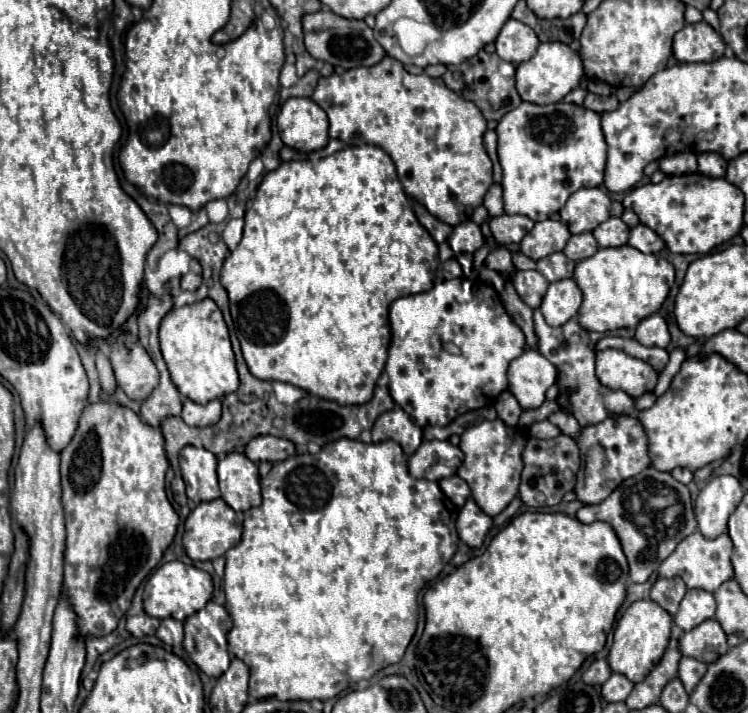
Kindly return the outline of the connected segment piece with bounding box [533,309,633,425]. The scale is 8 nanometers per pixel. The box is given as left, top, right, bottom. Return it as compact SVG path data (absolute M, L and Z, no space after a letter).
M539 309L533 311L533 321L535 321L535 333L537 333L537 351L549 359L557 371L559 371L559 397L557 403L565 409L571 411L573 417L581 425L591 425L599 423L607 417L615 415L629 415L633 411L633 399L623 393L623 391L613 391L607 387L601 387L599 379L595 377L595 343L599 341L597 335L591 335L575 319L567 321L561 327L551 327L545 323L543 315Z

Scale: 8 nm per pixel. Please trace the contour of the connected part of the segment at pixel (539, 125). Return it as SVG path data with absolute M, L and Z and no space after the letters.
M521 103L497 125L497 155L503 169L503 203L505 213L527 215L533 221L545 221L557 213L571 193L583 187L599 187L603 183L603 171L607 161L607 143L601 131L601 117L595 111L589 111L575 103L551 103L551 105L533 105Z

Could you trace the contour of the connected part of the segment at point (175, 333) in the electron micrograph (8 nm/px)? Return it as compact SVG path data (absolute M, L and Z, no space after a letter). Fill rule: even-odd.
M211 299L173 307L161 321L159 339L171 381L181 395L195 403L209 403L233 393L239 387L229 331L223 321L223 313L215 307L215 303L211 303Z

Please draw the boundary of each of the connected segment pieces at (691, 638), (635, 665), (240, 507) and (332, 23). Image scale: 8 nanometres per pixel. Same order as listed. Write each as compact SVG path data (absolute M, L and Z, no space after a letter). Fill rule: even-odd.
M707 619L695 629L683 633L679 639L679 649L687 657L699 659L703 663L713 663L729 649L729 645L721 625L715 619Z
M635 601L627 611L621 615L615 627L615 641L609 651L609 667L615 673L621 673L629 677L633 683L639 683L647 677L647 673L659 663L663 657L663 651L667 649L669 637L671 637L671 615L659 607L655 601Z
M227 453L219 459L221 499L235 511L247 511L261 503L257 465L243 453Z
M321 9L317 13L303 15L301 23L303 23L303 35L305 35L305 49L309 51L309 55L313 59L327 61L333 67L339 65L343 69L353 69L353 67L361 67L361 65L371 67L385 57L383 47L377 43L371 27L367 27L365 21L345 19L345 17L335 15L329 9Z

